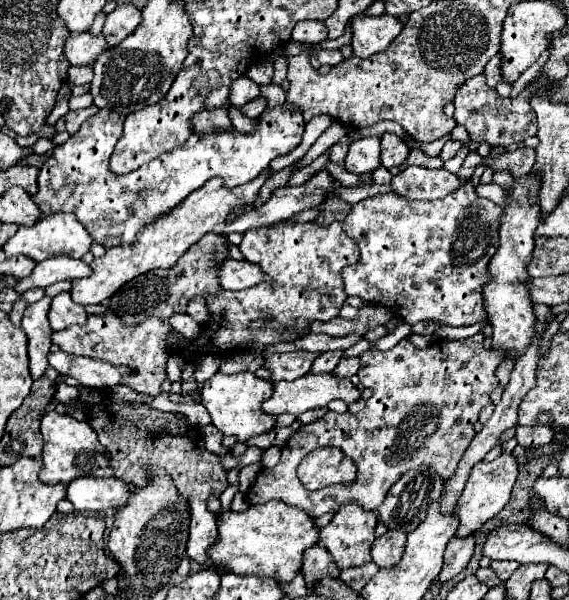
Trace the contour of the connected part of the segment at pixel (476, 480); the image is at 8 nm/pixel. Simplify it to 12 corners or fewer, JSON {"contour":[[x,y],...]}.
{"contour":[[514,454],[474,464],[458,498],[456,536],[476,532],[510,500]]}

